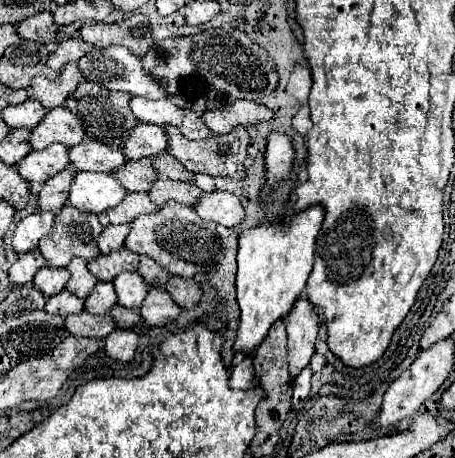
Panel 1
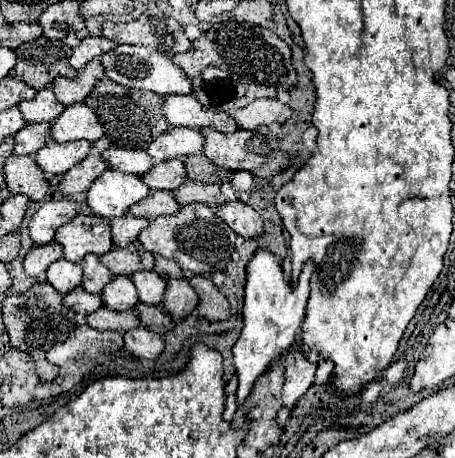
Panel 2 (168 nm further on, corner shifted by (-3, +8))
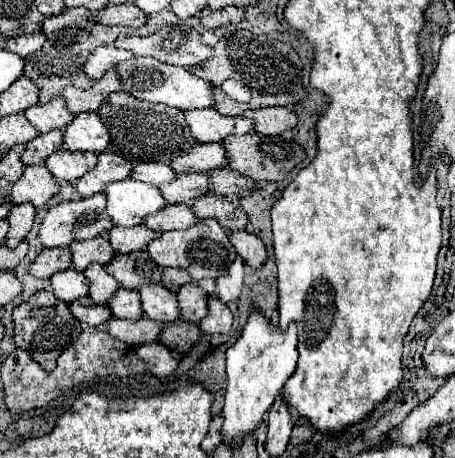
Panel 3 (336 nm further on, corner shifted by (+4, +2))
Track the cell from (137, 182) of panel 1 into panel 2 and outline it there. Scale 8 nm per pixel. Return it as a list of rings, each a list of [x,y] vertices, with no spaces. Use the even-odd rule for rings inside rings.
[[[178,158],[176,160],[164,160],[164,162],[154,164],[140,178],[152,190],[174,190],[176,186],[180,186],[186,180],[186,168],[184,168],[184,162]]]

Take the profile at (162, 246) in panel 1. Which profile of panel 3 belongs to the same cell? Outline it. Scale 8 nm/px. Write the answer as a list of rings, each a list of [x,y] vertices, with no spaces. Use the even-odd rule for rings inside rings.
[[[199,220],[197,226],[187,230],[171,230],[161,234],[149,244],[149,256],[163,268],[183,268],[187,270],[193,280],[203,278],[217,278],[221,276],[235,260],[237,252],[225,232],[225,228],[217,220]]]

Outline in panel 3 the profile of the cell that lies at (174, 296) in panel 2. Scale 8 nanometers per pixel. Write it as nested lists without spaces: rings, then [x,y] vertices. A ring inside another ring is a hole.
[[[189,282],[187,286],[181,286],[177,292],[179,306],[181,306],[181,318],[189,322],[199,322],[201,318],[207,316],[207,294],[195,284]]]

